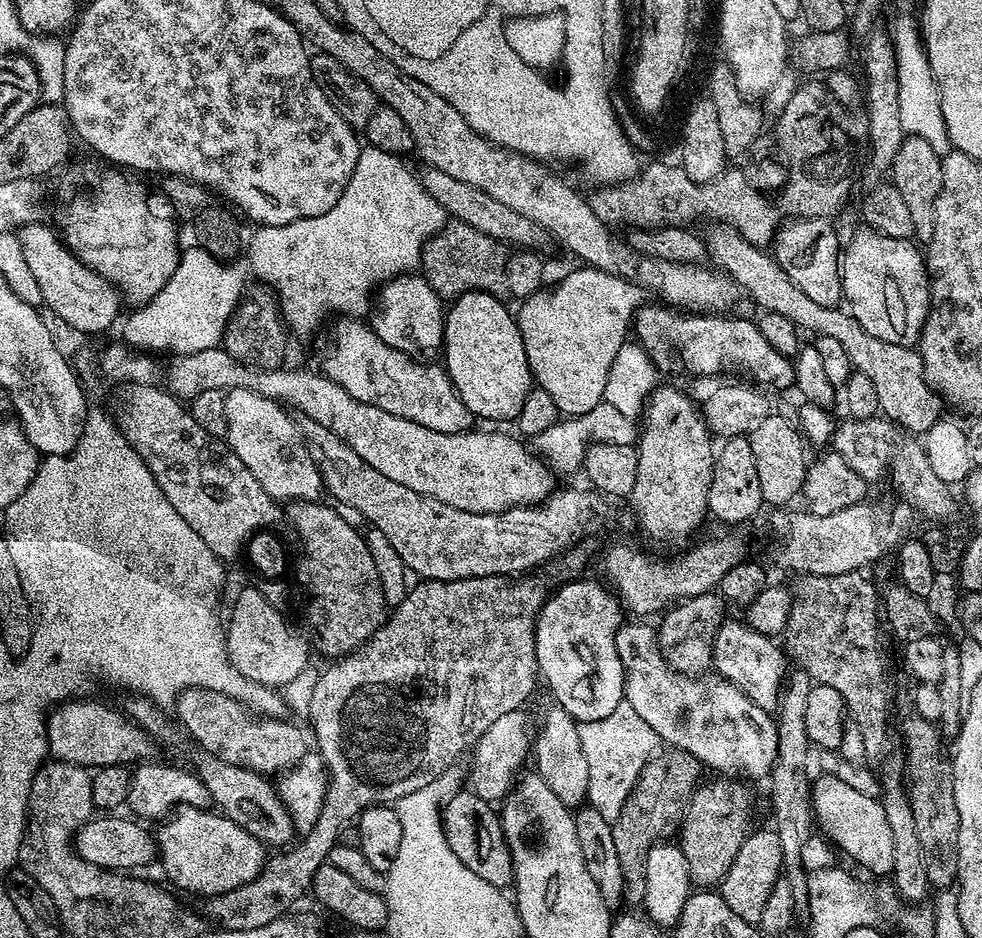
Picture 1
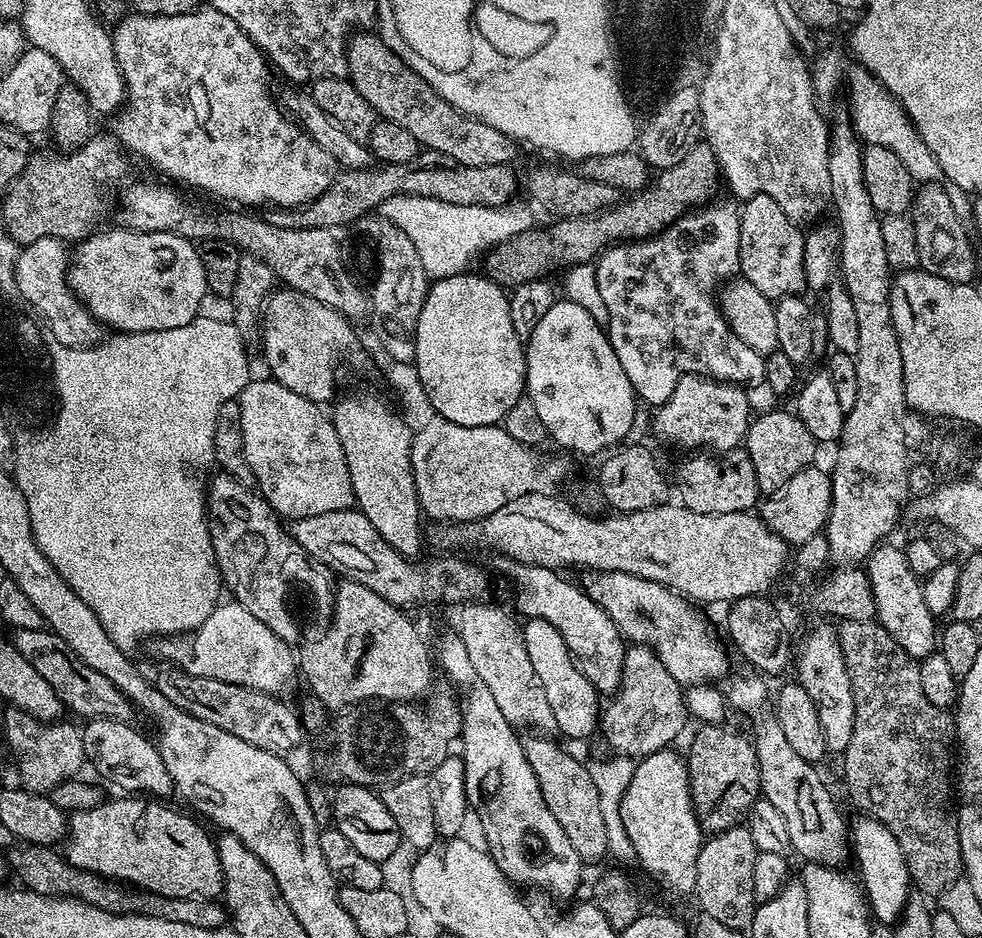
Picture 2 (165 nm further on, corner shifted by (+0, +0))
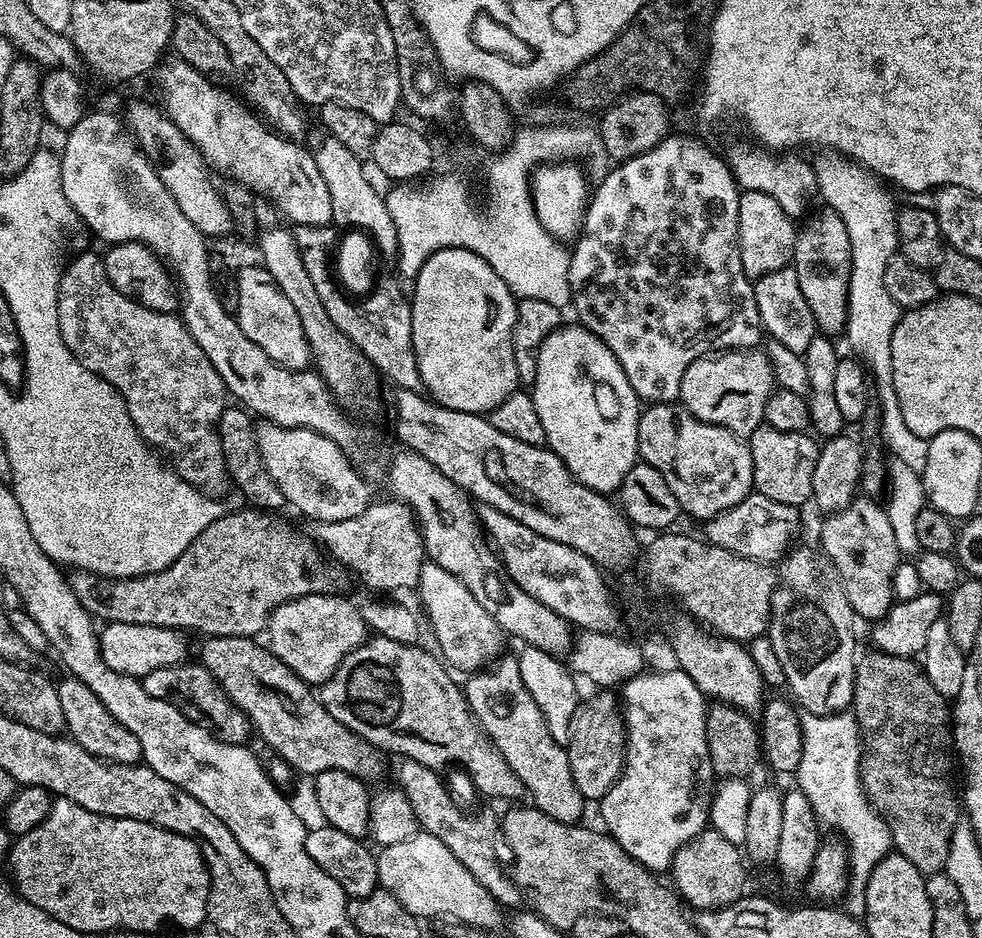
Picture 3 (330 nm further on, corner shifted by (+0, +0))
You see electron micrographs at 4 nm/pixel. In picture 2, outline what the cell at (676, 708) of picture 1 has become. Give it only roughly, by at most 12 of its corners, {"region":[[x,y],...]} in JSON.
{"region":[[513,563],[521,617],[562,634],[596,687],[620,688],[626,641],[579,583]]}

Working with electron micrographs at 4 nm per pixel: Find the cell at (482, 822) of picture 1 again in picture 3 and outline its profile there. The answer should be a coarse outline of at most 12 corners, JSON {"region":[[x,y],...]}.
{"region":[[251,636],[199,663],[301,777],[373,782],[381,753]]}

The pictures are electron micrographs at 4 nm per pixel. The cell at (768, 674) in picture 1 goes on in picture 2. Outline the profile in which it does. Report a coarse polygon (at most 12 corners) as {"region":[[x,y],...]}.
{"region":[[588,570],[584,593],[681,686],[729,675],[687,596]]}

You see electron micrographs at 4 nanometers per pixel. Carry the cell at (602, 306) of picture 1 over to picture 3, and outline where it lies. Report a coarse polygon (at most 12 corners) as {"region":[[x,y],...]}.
{"region":[[555,328],[530,386],[544,444],[595,492],[638,462],[642,401],[589,328]]}

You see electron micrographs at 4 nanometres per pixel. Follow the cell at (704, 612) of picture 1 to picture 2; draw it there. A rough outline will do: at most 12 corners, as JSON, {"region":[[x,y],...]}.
{"region":[[651,647],[624,654],[598,721],[621,757],[663,752],[689,723]]}

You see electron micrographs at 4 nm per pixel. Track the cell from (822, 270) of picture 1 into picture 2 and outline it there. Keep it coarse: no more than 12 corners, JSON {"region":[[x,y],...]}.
{"region":[[768,194],[740,208],[739,275],[775,302],[805,291],[801,225]]}

